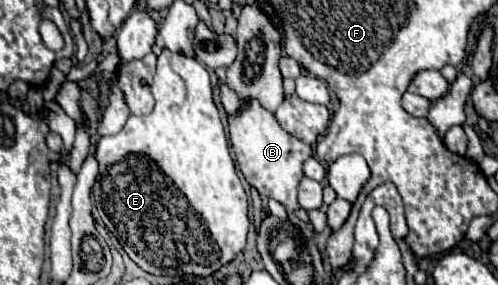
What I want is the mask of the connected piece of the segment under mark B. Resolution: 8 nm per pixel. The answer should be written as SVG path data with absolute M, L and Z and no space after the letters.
M242 102L240 108L228 116L228 132L238 166L246 182L256 188L262 196L278 200L288 212L296 210L300 204L296 200L298 182L302 180L302 162L312 156L312 146L286 134L270 110L262 110L258 102Z

